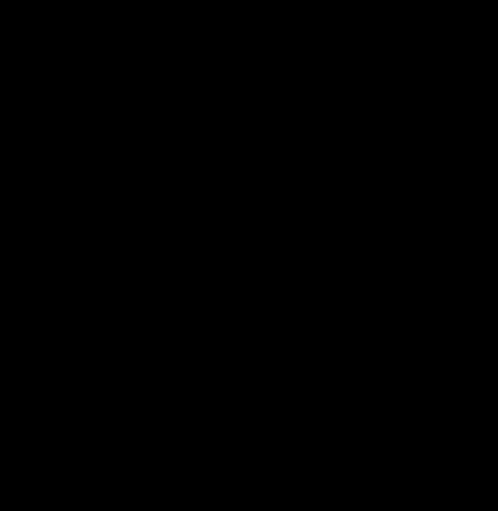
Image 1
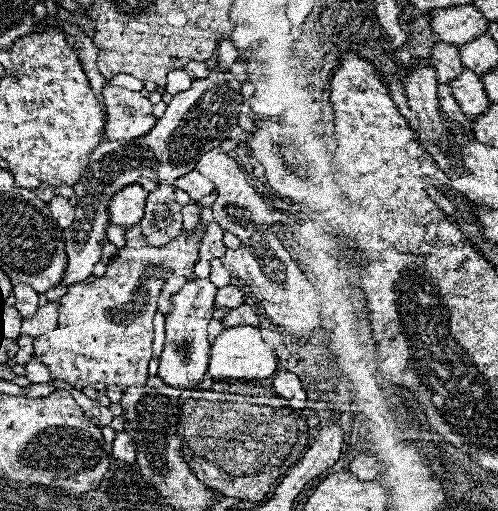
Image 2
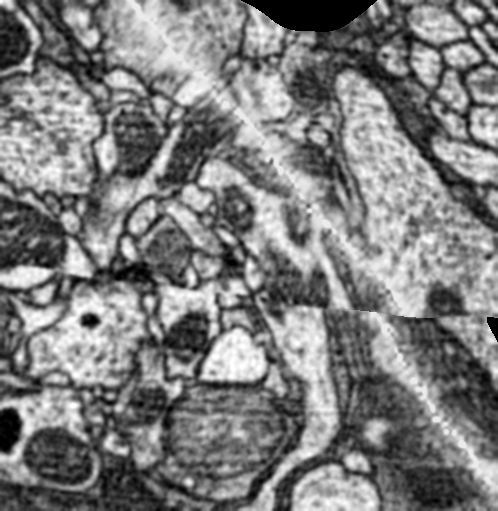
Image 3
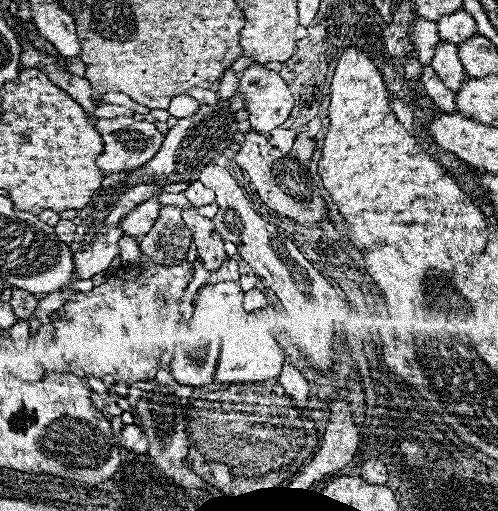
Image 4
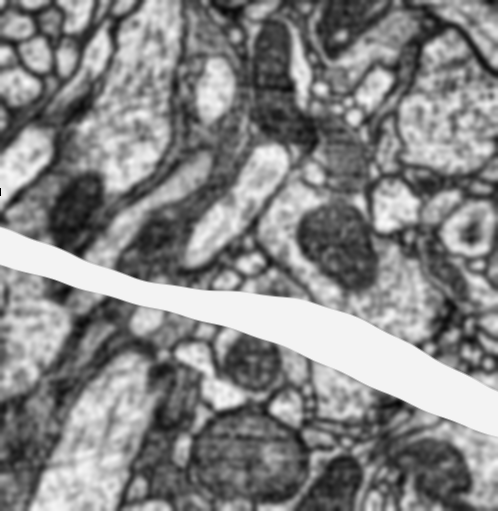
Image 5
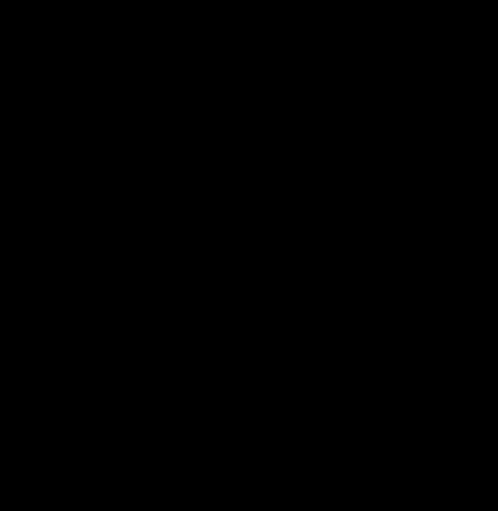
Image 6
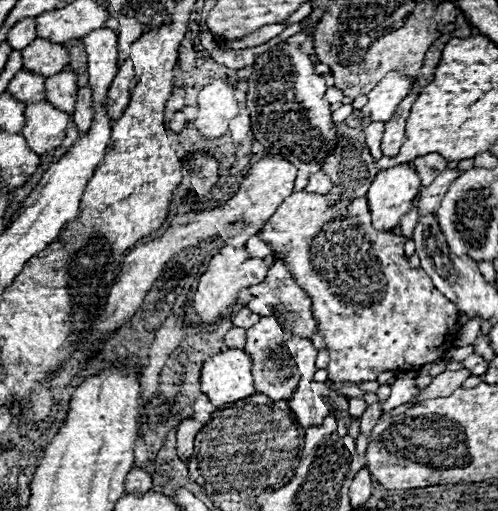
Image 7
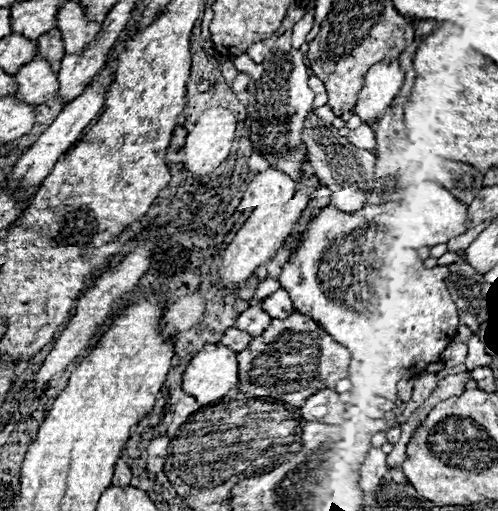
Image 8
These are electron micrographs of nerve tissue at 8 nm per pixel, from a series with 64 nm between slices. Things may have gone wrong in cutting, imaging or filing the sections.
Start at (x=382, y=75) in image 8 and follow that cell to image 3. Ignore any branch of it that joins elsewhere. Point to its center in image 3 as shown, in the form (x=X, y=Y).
(x=130, y=138)

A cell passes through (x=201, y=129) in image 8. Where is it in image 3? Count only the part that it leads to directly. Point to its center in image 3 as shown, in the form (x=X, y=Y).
(x=261, y=87)

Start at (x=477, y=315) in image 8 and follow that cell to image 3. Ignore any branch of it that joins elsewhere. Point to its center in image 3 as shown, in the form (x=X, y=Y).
(x=178, y=161)

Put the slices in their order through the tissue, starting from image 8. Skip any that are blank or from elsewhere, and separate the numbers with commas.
8, 5, 7, 2, 4, 3

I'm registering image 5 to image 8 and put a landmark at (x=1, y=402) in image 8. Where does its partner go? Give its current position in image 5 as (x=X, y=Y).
(x=2, y=434)

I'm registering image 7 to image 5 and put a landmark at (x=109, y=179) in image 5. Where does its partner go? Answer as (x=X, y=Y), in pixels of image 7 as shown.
(x=124, y=227)

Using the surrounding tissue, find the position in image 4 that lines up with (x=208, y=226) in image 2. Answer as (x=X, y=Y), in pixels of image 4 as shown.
(x=212, y=237)

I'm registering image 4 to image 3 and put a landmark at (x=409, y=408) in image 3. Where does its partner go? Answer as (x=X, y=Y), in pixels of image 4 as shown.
(x=426, y=420)

